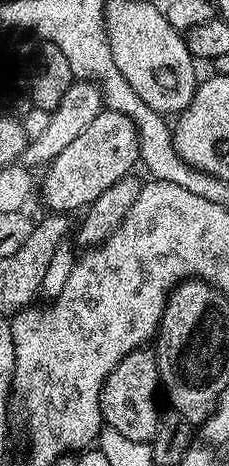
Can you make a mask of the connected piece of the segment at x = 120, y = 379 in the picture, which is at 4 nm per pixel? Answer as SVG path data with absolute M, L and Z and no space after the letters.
M144 346L137 351L131 352L105 378L103 389L101 390L101 414L106 427L119 431L124 438L133 438L133 442L150 442L157 434L157 422L161 411L161 385L159 382L159 363L155 357L154 351L150 347Z

